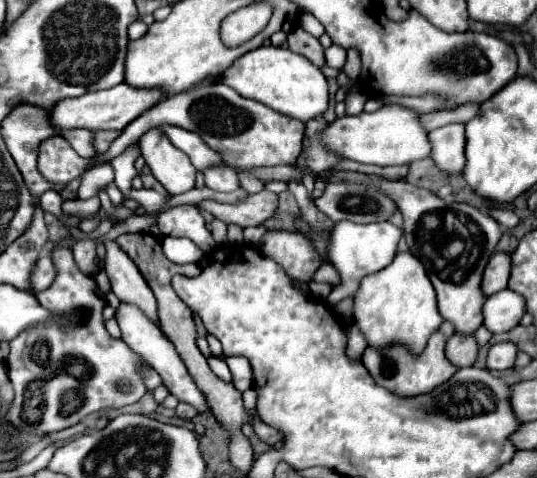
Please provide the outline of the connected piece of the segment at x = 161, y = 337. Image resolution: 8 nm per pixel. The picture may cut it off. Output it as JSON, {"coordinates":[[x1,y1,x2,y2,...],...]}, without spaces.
{"coordinates":[[119,303,117,313,115,313,115,319,117,319,119,327,121,327,121,337,123,337,123,341,125,341,135,353,139,353,145,361,149,361,151,367,155,367,155,371,161,375,163,385,167,387,167,391,169,391,171,395,175,395,179,401,193,405,193,407,197,409,197,413,205,413,205,411,209,409,205,395,197,389,193,377,189,375,189,371,187,371,187,367,185,367,185,363,183,363,183,359,179,357,175,345,173,345,173,343,169,341,169,337,159,329,159,325,153,323,147,315,143,315,141,309,137,309,135,305,127,305,127,303]]}

